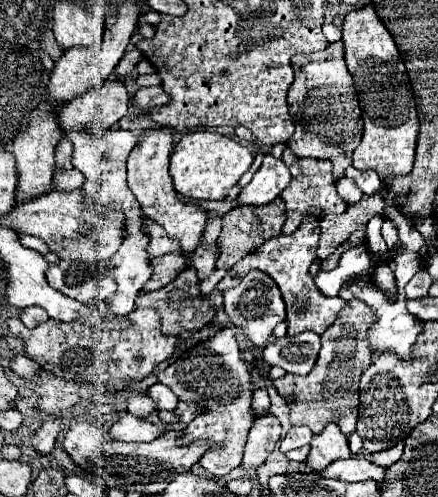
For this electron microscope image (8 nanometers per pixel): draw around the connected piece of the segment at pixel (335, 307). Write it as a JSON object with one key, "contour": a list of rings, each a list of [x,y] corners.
{"contour":[[[307,217],[293,235],[277,235],[271,241],[263,243],[253,255],[243,257],[235,267],[229,269],[229,273],[217,285],[217,289],[227,291],[227,289],[239,285],[241,279],[247,275],[247,271],[261,269],[275,279],[275,283],[279,285],[279,289],[283,293],[287,313],[287,335],[297,335],[301,331],[313,331],[313,333],[321,335],[335,321],[335,317],[343,309],[345,301],[341,297],[327,297],[315,287],[313,277],[309,273],[309,265],[317,257],[315,255],[317,245],[319,245],[319,219]]]}

